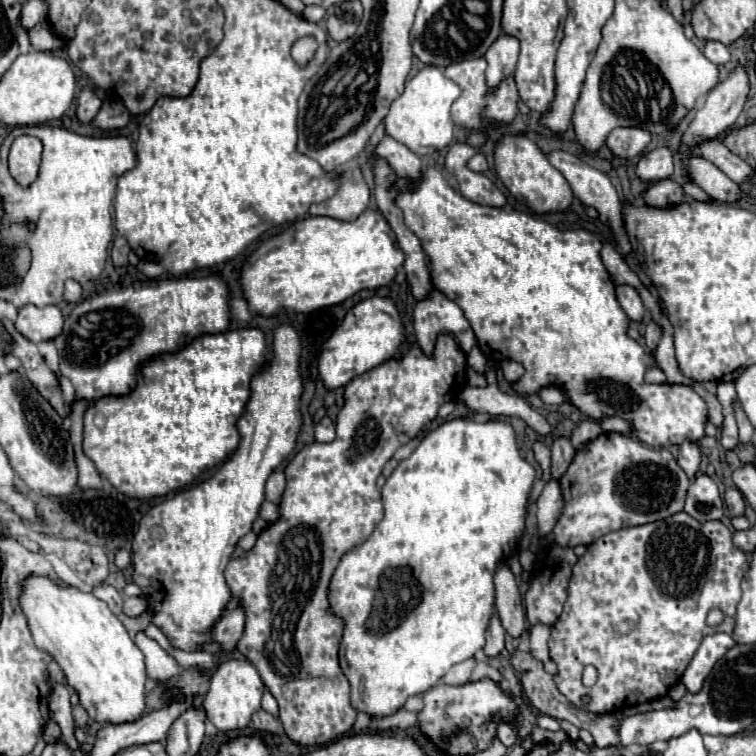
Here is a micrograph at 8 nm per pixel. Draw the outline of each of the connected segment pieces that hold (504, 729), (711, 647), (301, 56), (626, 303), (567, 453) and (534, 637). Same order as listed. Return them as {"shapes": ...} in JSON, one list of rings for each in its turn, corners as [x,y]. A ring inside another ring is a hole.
{"shapes":[[[[502,725],[502,727],[498,727],[498,739],[500,739],[506,747],[510,747],[510,745],[516,743],[518,737],[516,737],[512,725]]],[[[712,633],[706,635],[702,645],[698,647],[694,659],[690,661],[688,669],[682,675],[682,683],[686,685],[688,693],[698,693],[702,689],[702,683],[706,675],[712,671],[714,663],[724,657],[728,649],[732,649],[736,643],[728,633]]],[[[306,35],[306,37],[302,37],[302,39],[296,39],[296,41],[294,41],[294,45],[292,45],[290,53],[292,53],[292,59],[296,61],[296,65],[298,65],[298,67],[306,67],[306,65],[314,59],[316,49],[318,49],[316,39],[314,39],[312,35]]],[[[620,285],[616,291],[618,291],[618,303],[626,311],[626,315],[630,315],[630,321],[642,321],[646,309],[642,305],[638,291],[628,285]]],[[[566,437],[554,439],[550,451],[552,451],[552,477],[560,479],[566,473],[566,469],[568,469],[576,451],[574,451],[570,439],[566,439]]],[[[534,625],[530,629],[530,655],[538,661],[548,661],[548,639],[550,639],[550,627],[546,625]]]]}

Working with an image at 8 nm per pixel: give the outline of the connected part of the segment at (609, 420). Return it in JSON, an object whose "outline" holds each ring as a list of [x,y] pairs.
{"outline":[[[602,417],[600,419],[600,425],[604,431],[616,431],[616,433],[622,433],[622,435],[630,435],[632,433],[632,425],[630,421],[622,419],[622,417]]]}

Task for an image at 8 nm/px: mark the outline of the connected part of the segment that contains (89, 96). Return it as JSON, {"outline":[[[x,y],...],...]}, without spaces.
{"outline":[[[84,89],[78,97],[78,103],[76,103],[76,117],[80,123],[90,123],[96,113],[100,111],[100,105],[102,101],[96,97],[96,93],[92,89]]]}

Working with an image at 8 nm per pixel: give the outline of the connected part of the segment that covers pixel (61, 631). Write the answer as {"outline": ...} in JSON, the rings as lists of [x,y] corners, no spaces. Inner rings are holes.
{"outline":[[[28,575],[20,583],[20,607],[28,619],[30,633],[40,651],[46,651],[62,669],[68,685],[76,689],[80,695],[80,705],[88,711],[88,715],[100,723],[126,723],[134,721],[142,715],[144,703],[144,683],[146,683],[146,667],[142,659],[142,651],[128,637],[124,625],[118,617],[108,609],[104,601],[86,593],[72,585],[58,585],[58,581],[40,575]]]}

